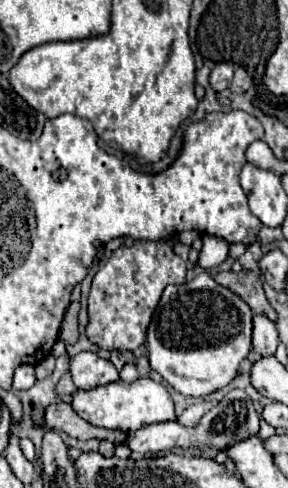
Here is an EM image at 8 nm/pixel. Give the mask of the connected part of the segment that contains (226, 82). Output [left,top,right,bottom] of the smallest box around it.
[208,62,234,92]

